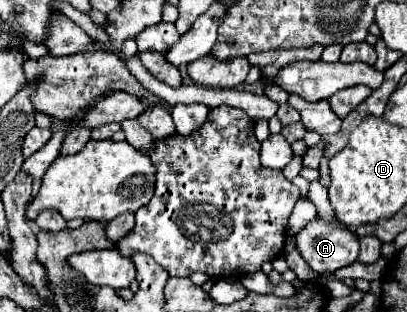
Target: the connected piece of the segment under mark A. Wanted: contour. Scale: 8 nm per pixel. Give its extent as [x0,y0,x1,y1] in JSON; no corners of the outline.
[297,219,359,273]

